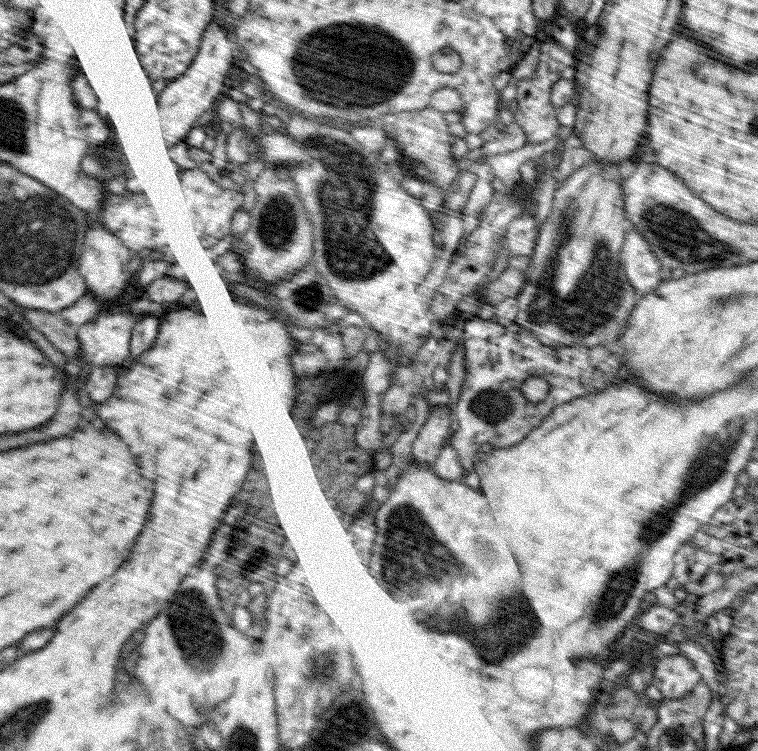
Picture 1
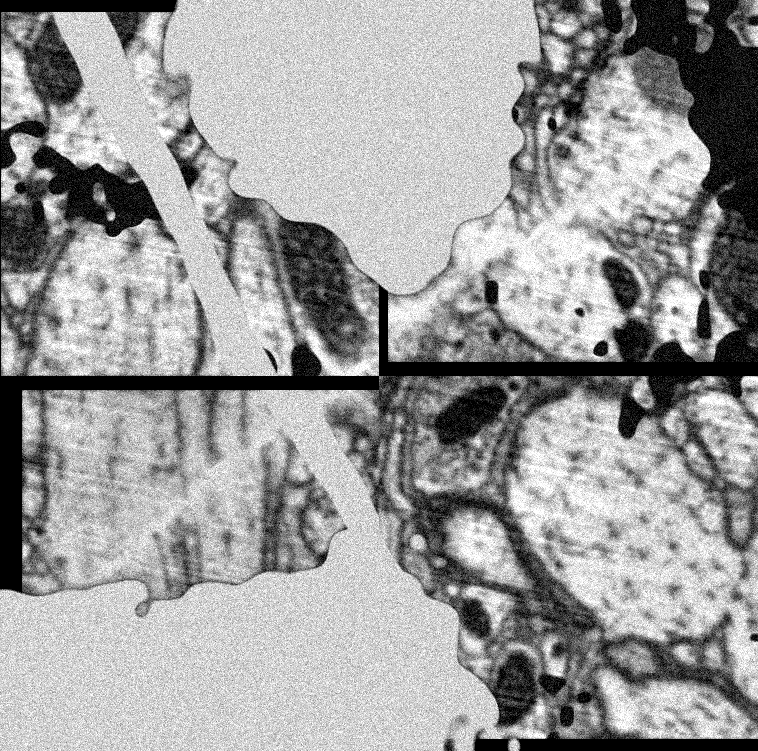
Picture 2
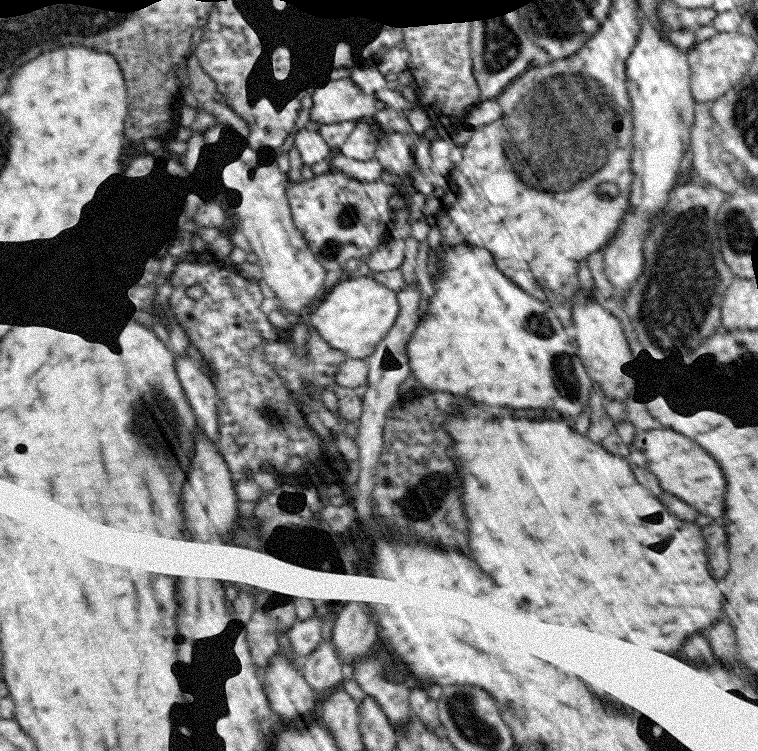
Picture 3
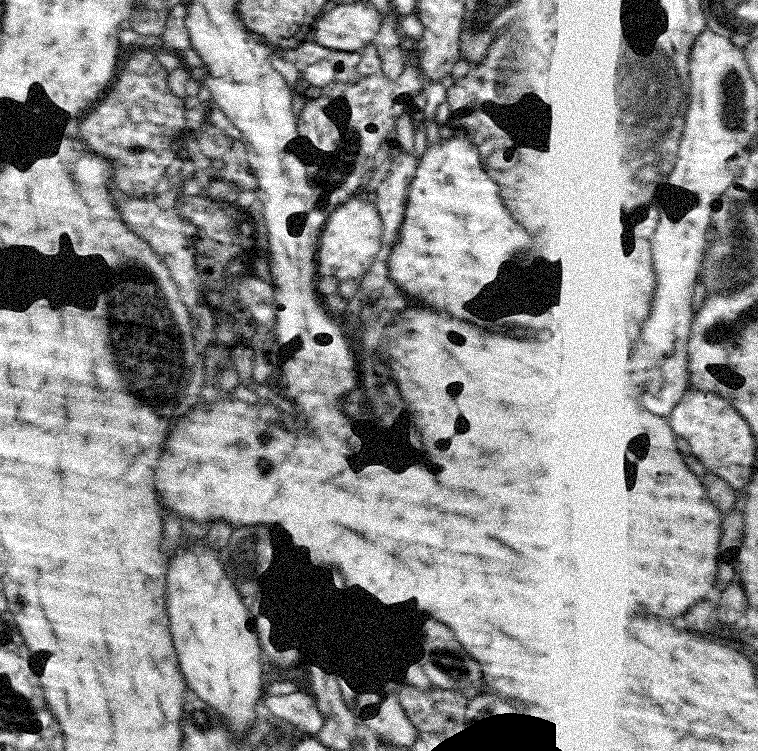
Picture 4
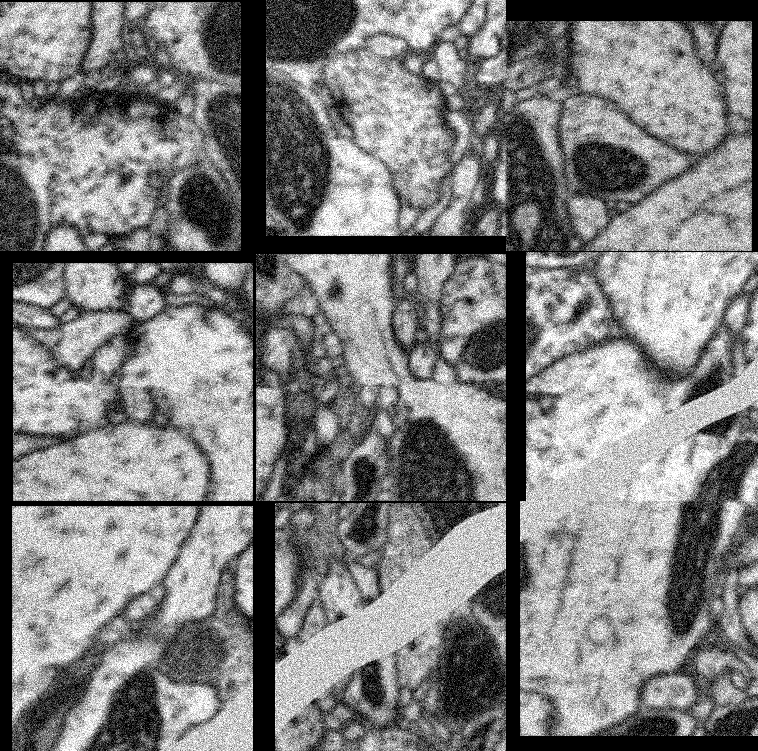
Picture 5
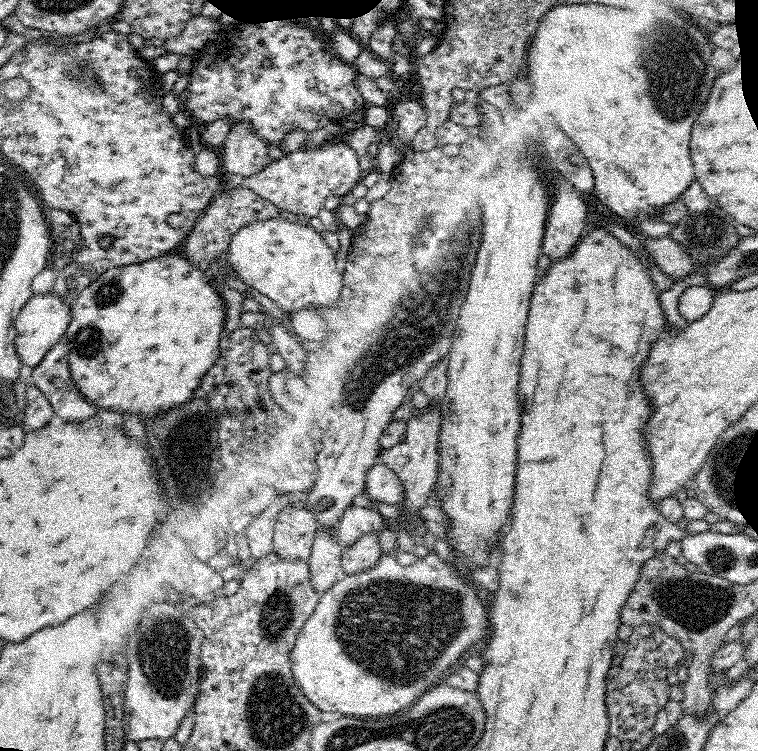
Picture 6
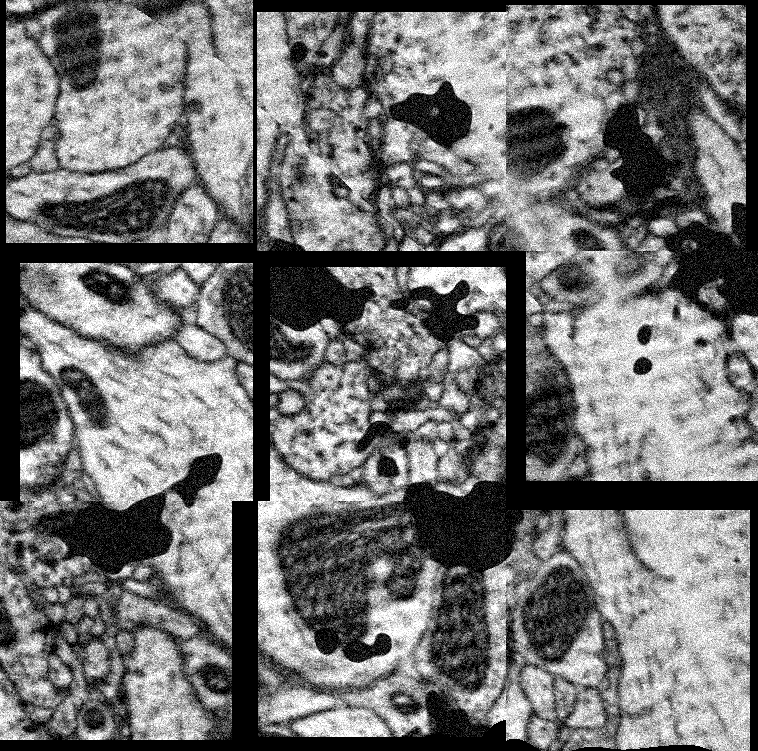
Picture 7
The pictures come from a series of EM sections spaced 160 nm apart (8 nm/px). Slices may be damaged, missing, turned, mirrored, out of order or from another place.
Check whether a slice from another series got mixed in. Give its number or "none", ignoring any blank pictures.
none

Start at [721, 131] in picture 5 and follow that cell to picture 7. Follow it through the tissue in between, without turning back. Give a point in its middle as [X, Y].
[121, 58]

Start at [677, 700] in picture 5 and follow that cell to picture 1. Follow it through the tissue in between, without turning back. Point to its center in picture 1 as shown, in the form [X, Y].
[566, 746]

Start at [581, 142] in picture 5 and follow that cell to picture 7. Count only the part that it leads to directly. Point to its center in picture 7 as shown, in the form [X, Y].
[96, 205]

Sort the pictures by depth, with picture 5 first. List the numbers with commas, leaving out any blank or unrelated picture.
5, 1, 7, 6, 2, 3, 4

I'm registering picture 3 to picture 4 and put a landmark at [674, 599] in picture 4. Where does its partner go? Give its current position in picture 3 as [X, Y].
[658, 621]

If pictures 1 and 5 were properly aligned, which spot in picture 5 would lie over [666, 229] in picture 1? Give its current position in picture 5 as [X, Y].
[615, 162]

